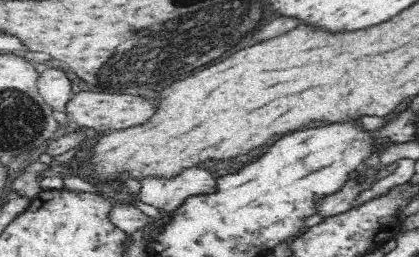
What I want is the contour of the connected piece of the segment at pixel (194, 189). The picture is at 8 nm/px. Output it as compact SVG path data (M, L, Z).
M184 169L178 177L156 179L148 177L140 181L140 200L162 212L174 212L185 198L214 191L216 182L206 169Z

